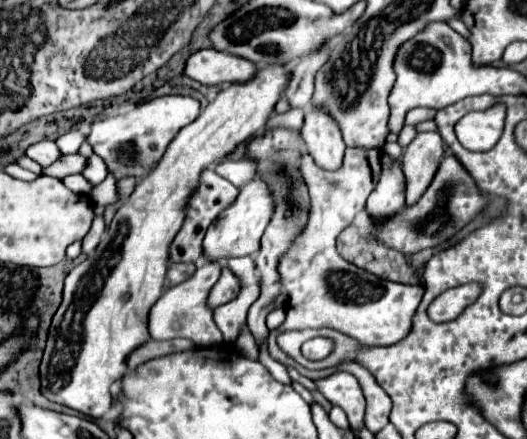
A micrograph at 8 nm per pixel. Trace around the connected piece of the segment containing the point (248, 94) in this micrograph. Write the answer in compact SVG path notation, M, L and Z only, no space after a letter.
M271 67L259 69L249 83L233 83L231 87L219 91L219 95L201 111L201 115L177 133L159 165L135 187L131 197L119 207L109 229L103 233L95 255L89 255L87 261L71 269L65 279L63 303L53 317L41 361L41 393L49 401L71 407L93 419L103 417L111 409L113 397L109 387L121 381L121 377L125 375L127 355L149 339L149 333L145 331L145 315L149 313L149 307L157 301L157 297L161 297L163 281L167 275L169 245L185 221L189 199L199 185L201 173L211 165L227 159L237 149L237 145L249 139L255 131L263 129L287 81L289 73L283 67Z

